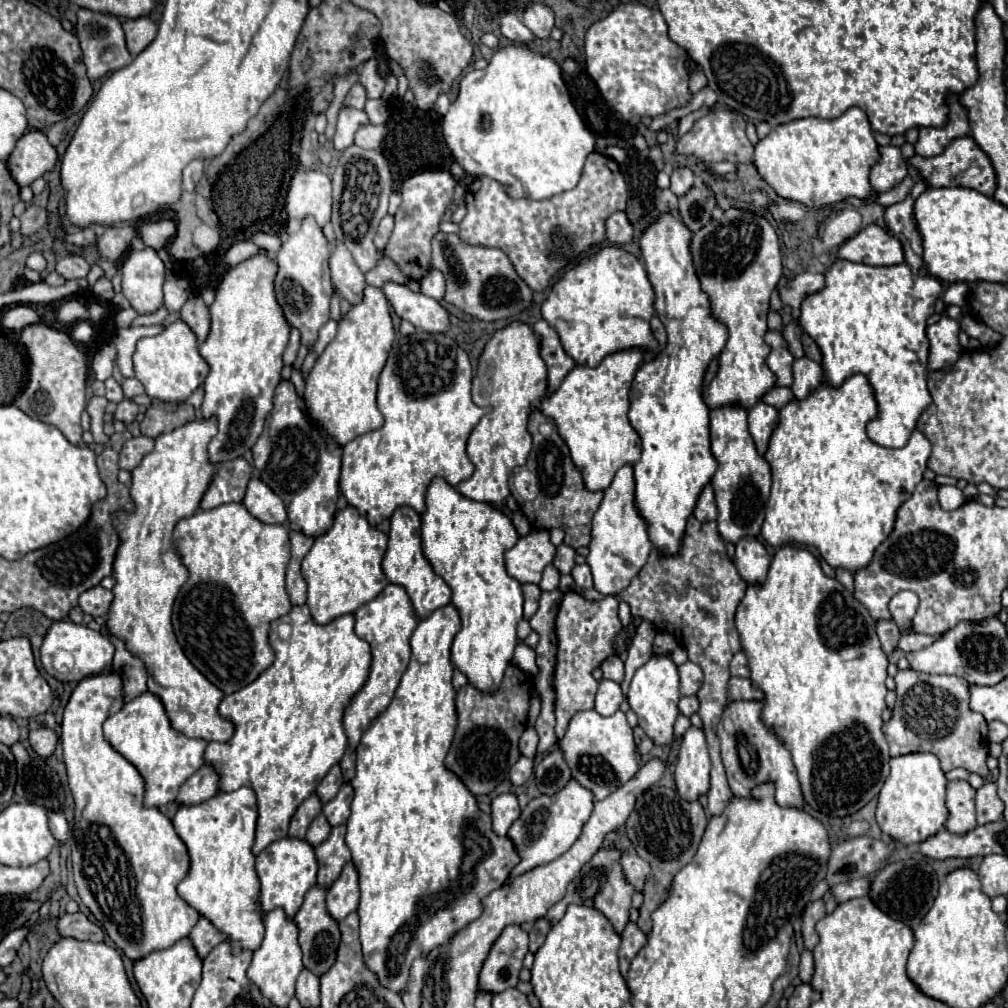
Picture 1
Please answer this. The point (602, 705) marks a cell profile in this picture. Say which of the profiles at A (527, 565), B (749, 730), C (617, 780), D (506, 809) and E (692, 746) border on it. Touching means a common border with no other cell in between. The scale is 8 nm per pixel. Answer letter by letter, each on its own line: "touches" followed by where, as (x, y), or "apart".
A: apart
B: apart
C: touches (604, 715)
D: apart
E: apart

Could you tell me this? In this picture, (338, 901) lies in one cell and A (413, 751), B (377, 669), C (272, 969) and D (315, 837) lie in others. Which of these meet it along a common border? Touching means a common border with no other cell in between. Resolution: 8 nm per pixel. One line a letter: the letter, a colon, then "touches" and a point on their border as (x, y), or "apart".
A: touches (358, 883)
B: apart
C: apart
D: apart

